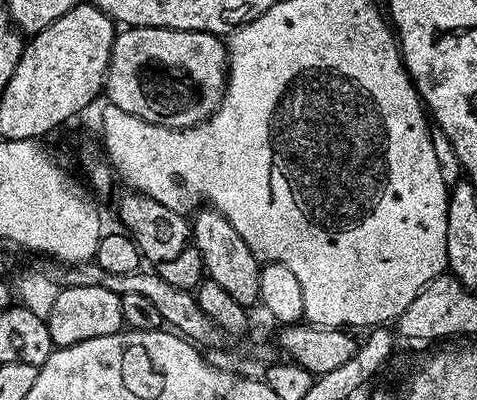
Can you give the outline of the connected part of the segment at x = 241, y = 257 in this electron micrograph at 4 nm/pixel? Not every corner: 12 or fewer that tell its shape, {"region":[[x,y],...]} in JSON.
{"region":[[212,207],[192,218],[208,280],[246,307],[262,262]]}

